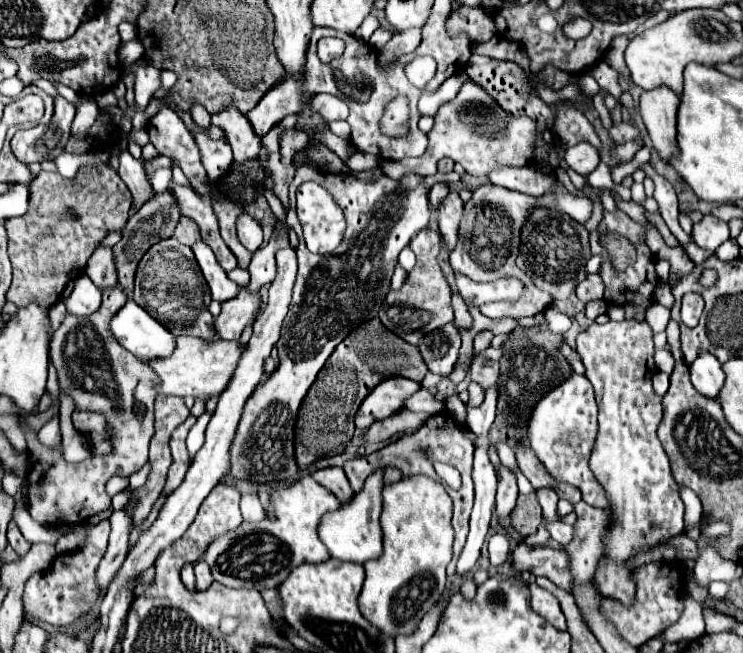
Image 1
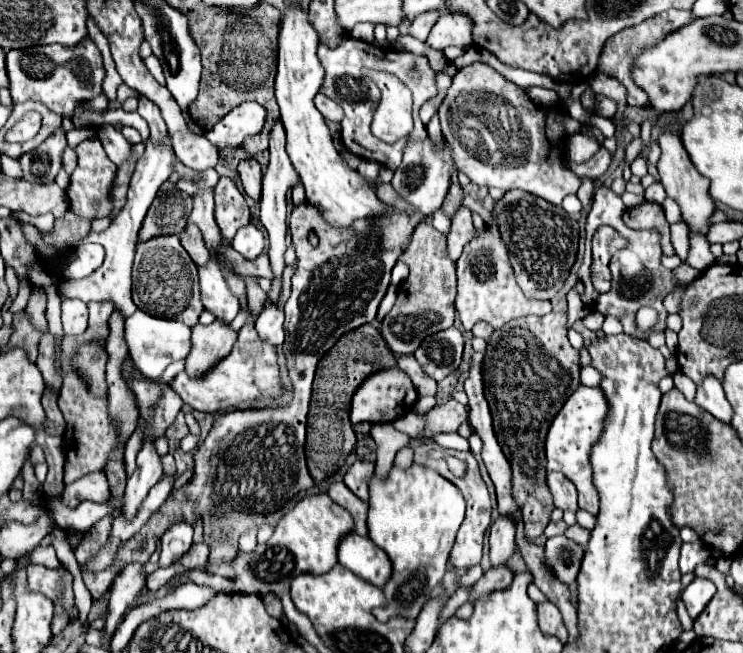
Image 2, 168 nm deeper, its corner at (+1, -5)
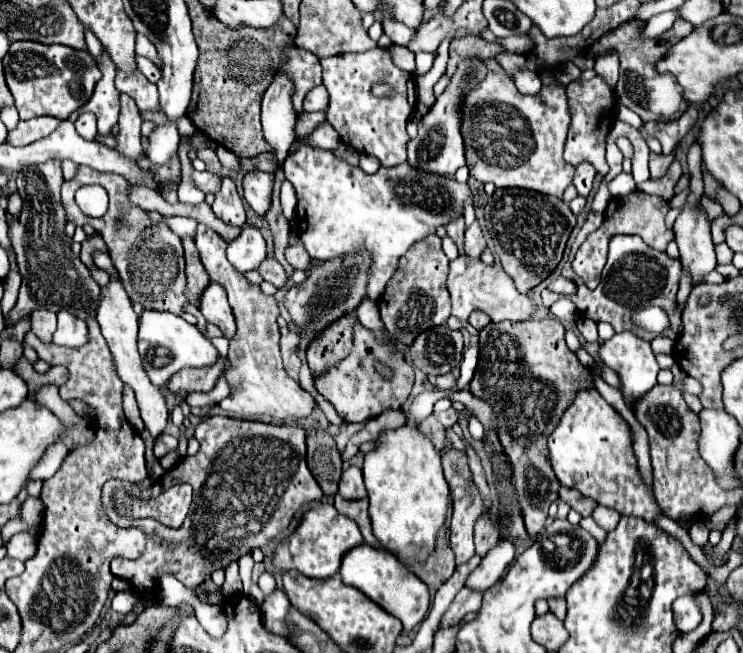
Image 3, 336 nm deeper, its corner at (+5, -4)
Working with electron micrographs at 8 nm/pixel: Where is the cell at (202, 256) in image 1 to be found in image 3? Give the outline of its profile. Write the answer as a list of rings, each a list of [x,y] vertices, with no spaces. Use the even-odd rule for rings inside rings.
[[[210,282],[204,292],[200,294],[200,302],[198,302],[198,310],[200,314],[206,318],[206,322],[216,324],[226,338],[234,336],[234,316],[232,316],[232,308],[228,304],[226,298],[226,290],[218,284],[218,282]]]

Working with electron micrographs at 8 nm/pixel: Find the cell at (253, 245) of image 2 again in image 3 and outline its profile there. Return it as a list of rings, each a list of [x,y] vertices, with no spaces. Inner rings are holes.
[[[244,226],[240,236],[228,244],[228,260],[238,272],[256,270],[256,266],[266,258],[266,242],[258,228]]]

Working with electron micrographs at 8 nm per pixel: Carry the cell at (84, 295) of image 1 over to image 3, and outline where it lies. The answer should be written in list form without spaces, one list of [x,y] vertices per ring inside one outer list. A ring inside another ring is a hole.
[[[68,310],[58,312],[58,330],[54,332],[54,344],[60,346],[82,346],[88,340],[86,322],[70,314]]]

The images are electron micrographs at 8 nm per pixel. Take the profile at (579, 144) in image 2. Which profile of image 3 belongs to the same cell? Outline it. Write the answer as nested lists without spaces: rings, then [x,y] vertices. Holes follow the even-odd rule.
[[[592,78],[592,80],[576,80],[570,82],[566,86],[566,94],[568,94],[568,106],[570,106],[570,116],[572,116],[572,124],[568,128],[568,138],[566,138],[566,148],[564,148],[564,160],[572,166],[578,166],[580,162],[590,162],[594,164],[596,172],[606,176],[608,174],[608,164],[604,158],[606,152],[606,136],[610,126],[616,120],[616,102],[614,102],[614,92],[610,90],[610,86],[600,78]]]

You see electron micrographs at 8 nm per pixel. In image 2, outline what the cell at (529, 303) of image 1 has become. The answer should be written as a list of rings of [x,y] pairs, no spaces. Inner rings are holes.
[[[496,223],[492,227],[486,227],[482,233],[478,231],[476,239],[468,243],[466,253],[470,255],[460,255],[460,259],[456,261],[458,267],[456,313],[466,331],[470,331],[478,321],[486,321],[494,329],[500,329],[504,323],[512,319],[524,315],[546,315],[552,311],[550,301],[534,301],[524,297],[522,289],[514,279],[514,271],[508,261],[508,249],[500,239]]]

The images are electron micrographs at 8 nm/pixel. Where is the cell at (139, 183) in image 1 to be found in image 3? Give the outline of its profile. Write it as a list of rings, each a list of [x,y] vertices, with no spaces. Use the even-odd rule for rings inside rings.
[[[106,52],[98,62],[98,66],[102,68],[102,80],[94,88],[90,102],[74,111],[69,118],[75,122],[83,112],[92,112],[96,114],[98,120],[98,136],[112,136],[112,126],[118,122],[120,116],[120,92],[114,86],[116,70],[110,58],[106,58]]]

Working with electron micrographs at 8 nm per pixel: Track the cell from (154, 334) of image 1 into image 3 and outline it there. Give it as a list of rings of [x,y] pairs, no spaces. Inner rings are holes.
[[[144,310],[140,316],[140,330],[138,330],[138,350],[142,356],[142,364],[144,370],[148,372],[150,380],[154,384],[166,384],[170,380],[170,376],[174,372],[178,372],[182,366],[210,366],[216,362],[218,352],[216,348],[210,344],[210,340],[206,340],[200,330],[192,324],[188,324],[184,318],[170,314],[170,312],[148,312]],[[158,350],[168,350],[170,354],[170,362],[164,366],[156,366],[156,352]]]

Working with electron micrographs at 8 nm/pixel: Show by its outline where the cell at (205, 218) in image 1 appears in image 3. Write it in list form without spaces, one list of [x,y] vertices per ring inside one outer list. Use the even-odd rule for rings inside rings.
[[[266,258],[256,270],[260,272],[260,276],[262,276],[266,282],[274,284],[276,288],[282,288],[282,286],[286,284],[286,280],[288,280],[288,276],[286,276],[282,264],[276,262],[274,258]]]

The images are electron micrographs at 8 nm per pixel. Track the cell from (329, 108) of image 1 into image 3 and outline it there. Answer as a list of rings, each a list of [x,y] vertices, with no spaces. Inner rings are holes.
[[[316,86],[314,90],[310,90],[310,94],[306,94],[306,98],[304,98],[306,112],[318,112],[318,110],[326,110],[326,108],[328,108],[328,92],[324,86]]]

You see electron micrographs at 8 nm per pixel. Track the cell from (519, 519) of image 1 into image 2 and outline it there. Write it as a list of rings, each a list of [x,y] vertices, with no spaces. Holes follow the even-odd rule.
[[[548,313],[544,317],[538,317],[538,315],[528,315],[528,317],[520,317],[520,319],[514,319],[510,323],[506,323],[502,329],[496,329],[492,333],[492,337],[488,339],[488,347],[486,347],[486,355],[484,355],[484,361],[482,361],[482,377],[484,377],[484,383],[486,383],[486,401],[490,405],[490,413],[492,413],[492,419],[494,419],[494,433],[498,437],[498,443],[506,455],[506,459],[510,461],[512,465],[512,495],[522,511],[522,519],[524,519],[524,531],[526,531],[526,537],[528,539],[538,539],[546,525],[550,523],[550,513],[554,511],[554,503],[552,503],[552,495],[550,495],[550,489],[546,487],[546,451],[544,451],[544,443],[546,443],[546,433],[550,429],[550,423],[554,419],[554,415],[558,415],[558,411],[562,409],[562,403],[566,403],[566,399],[580,387],[580,353],[570,345],[568,341],[568,335],[566,335],[566,313]]]

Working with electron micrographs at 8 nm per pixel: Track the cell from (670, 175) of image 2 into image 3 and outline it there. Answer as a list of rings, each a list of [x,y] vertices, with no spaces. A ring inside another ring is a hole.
[[[702,202],[684,204],[674,222],[674,240],[680,248],[680,260],[690,270],[692,284],[716,268],[714,244],[710,238],[710,216]]]

